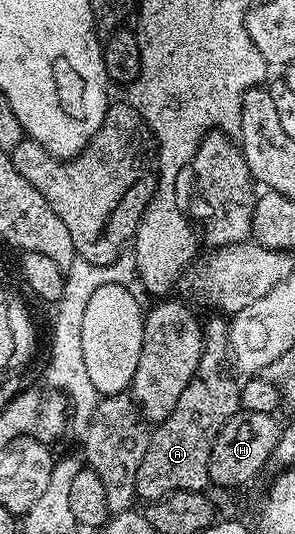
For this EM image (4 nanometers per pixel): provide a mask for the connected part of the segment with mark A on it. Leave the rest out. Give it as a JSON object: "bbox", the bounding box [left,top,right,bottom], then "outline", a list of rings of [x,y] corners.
{"bbox":[135,317,241,499],"outline":[[[216,317],[204,323],[201,363],[187,388],[183,388],[179,404],[175,404],[169,418],[152,427],[147,453],[143,456],[143,464],[139,464],[139,474],[135,476],[138,499],[162,498],[180,490],[204,491],[210,485],[211,448],[222,428],[241,410],[238,379],[221,367],[224,362],[226,365],[229,354],[229,328],[224,317]]]}

